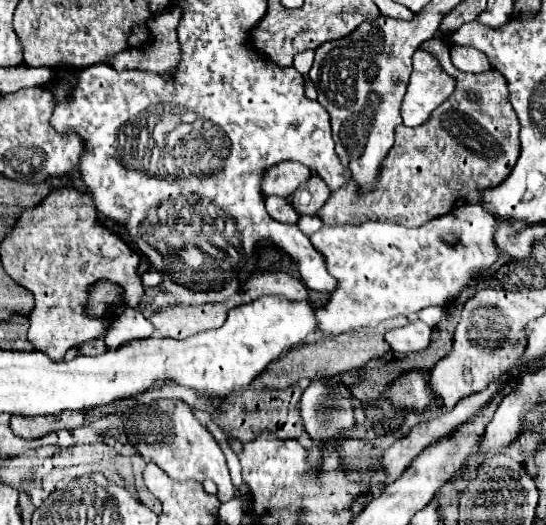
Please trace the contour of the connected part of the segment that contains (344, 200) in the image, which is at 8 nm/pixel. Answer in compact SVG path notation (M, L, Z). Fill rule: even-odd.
M439 37L422 43L421 48L437 55L443 69L457 79L457 89L441 109L433 111L427 123L419 127L399 125L395 129L395 145L383 159L379 183L371 193L355 193L357 187L353 179L331 193L323 179L311 175L303 163L283 161L265 171L261 183L263 195L289 199L293 191L307 181L295 191L291 203L297 213L319 215L325 225L343 225L343 221L349 219L373 219L403 227L421 227L461 205L479 203L483 189L503 183L519 159L519 119L509 103L507 81L495 69L477 75L459 73L451 62L450 47Z

